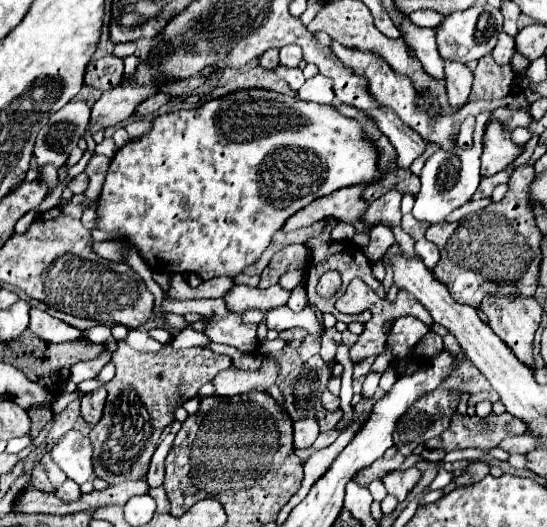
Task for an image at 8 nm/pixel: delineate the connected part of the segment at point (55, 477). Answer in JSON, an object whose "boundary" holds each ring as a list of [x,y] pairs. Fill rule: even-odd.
{"boundary":[[[45,454],[45,456],[41,458],[41,462],[45,464],[45,468],[47,468],[47,476],[49,476],[49,480],[53,482],[53,486],[59,486],[61,482],[67,480],[67,476],[63,474],[63,470],[53,462],[53,458],[51,458],[49,454]]]}

